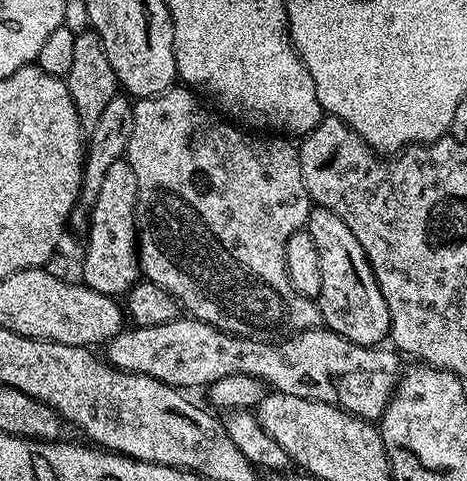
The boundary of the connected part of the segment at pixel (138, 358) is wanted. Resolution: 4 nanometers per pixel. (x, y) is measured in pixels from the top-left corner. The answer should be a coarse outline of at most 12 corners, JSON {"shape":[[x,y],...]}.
{"shape":[[184,315],[125,327],[115,369],[181,391],[226,375],[379,422],[391,348],[327,327],[271,345]]}

